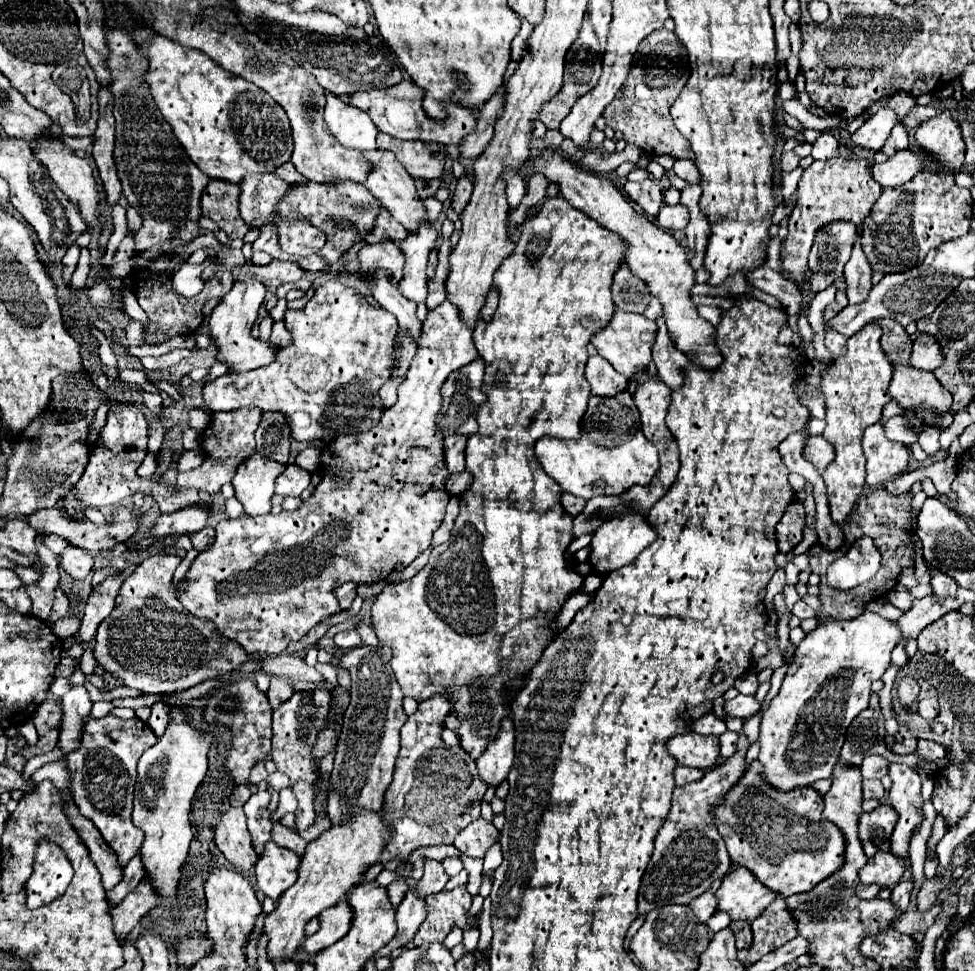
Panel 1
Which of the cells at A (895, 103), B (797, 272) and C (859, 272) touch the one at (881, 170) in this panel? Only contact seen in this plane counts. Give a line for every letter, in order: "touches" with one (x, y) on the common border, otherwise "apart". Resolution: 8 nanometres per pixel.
A: apart
B: touches (873, 177)
C: apart

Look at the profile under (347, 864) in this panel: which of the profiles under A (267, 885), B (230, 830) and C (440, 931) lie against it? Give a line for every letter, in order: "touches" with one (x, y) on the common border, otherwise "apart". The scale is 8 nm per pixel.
A: touches (294, 882)
B: apart
C: apart

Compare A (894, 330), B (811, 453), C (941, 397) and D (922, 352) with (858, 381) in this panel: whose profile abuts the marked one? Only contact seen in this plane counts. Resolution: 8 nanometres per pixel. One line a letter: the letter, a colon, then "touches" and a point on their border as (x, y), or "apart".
A: touches (880, 339)
B: touches (832, 451)
C: touches (889, 382)
D: apart

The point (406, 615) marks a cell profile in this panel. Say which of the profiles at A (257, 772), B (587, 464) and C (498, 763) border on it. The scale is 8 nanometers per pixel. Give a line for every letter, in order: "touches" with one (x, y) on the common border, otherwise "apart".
A: apart
B: touches (539, 461)
C: touches (494, 738)

